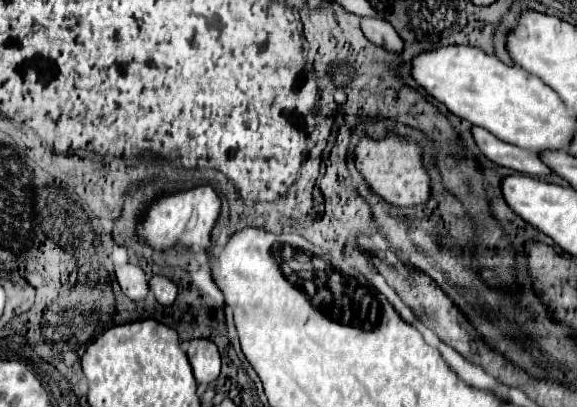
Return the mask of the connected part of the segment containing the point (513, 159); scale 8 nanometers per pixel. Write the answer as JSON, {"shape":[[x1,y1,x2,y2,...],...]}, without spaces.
{"shape":[[472,128,472,134,474,134,474,140,476,140,478,148,482,150,482,154,488,156,492,162,506,166,510,170,516,170,520,174,526,174,526,176,552,174,552,170,540,160,540,156,536,152,502,142,484,128]]}

